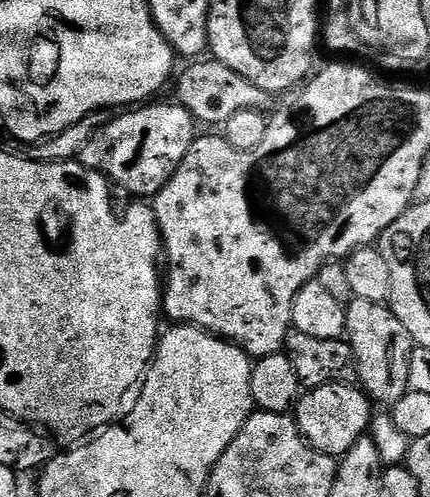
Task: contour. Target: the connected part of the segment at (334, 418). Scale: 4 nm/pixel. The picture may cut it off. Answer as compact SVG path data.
M325 383L323 387L309 388L299 398L296 404L296 418L298 420L298 428L303 439L310 444L311 447L318 451L323 451L326 455L341 457L346 454L349 447L360 438L363 438L371 430L372 427L372 408L371 400L365 391L350 383Z

